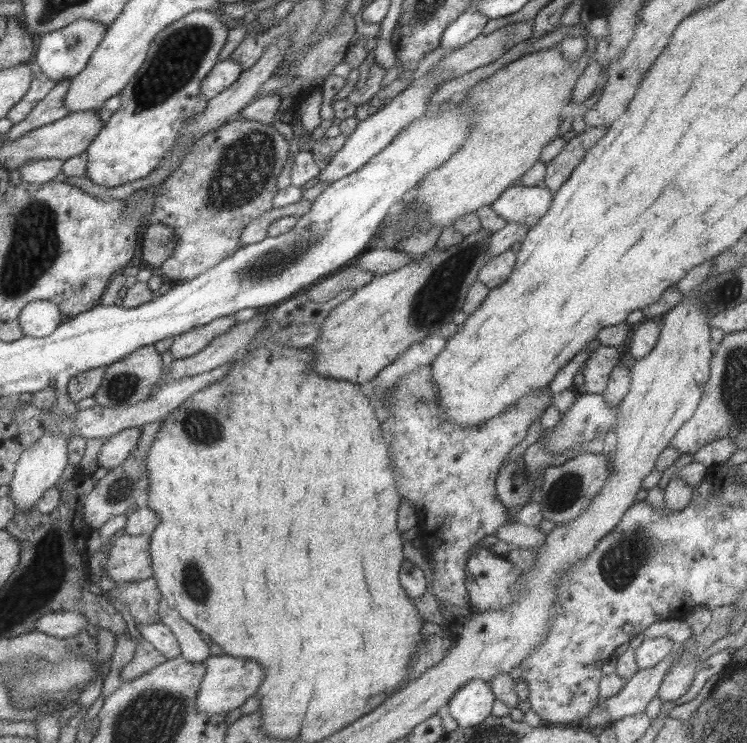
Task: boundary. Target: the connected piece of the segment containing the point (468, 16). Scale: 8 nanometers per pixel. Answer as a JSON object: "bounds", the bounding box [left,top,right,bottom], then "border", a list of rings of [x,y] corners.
{"bounds":[438,9,489,51],"border":[[[469,9],[464,11],[443,30],[438,47],[445,51],[467,44],[481,35],[481,30],[488,20],[489,18],[480,13],[475,13]]]}

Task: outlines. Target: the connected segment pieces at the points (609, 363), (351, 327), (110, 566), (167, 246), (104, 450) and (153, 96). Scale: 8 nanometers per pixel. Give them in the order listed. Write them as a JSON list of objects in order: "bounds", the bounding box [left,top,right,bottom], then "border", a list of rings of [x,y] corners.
[{"bounds":[581,345,620,393],"border":[[[599,345],[587,357],[582,366],[583,383],[581,389],[588,393],[602,393],[606,389],[611,368],[616,365],[620,348]]]},{"bounds":[310,227,491,385],"border":[[[479,227],[454,245],[428,250],[417,260],[405,263],[392,272],[375,275],[373,280],[354,289],[353,294],[333,308],[323,321],[318,339],[310,347],[314,354],[313,370],[325,377],[360,385],[373,378],[411,343],[436,335],[437,330],[451,322],[452,315],[461,310],[468,288],[476,281],[481,265],[488,256],[487,243],[491,233]]]},{"bounds":[103,535,152,583],"border":[[[128,535],[114,538],[107,548],[103,574],[115,583],[139,582],[152,577],[149,557],[149,537]]]},{"bounds":[141,222,176,265],"border":[[[160,222],[148,225],[141,236],[141,258],[148,265],[160,265],[176,243],[173,231]]]},{"bounds":[97,426,140,469],"border":[[[140,426],[125,428],[103,440],[97,455],[97,466],[107,469],[119,466],[135,447],[139,432]]]},{"bounds":[84,10,227,188],"border":[[[207,10],[189,12],[185,14],[185,17],[178,18],[155,34],[155,38],[148,45],[145,60],[133,78],[129,79],[118,92],[120,98],[118,109],[112,112],[87,147],[84,174],[91,182],[105,188],[113,188],[125,182],[142,179],[155,168],[164,154],[175,145],[183,125],[187,121],[192,121],[194,116],[205,108],[207,99],[200,93],[200,82],[217,64],[219,50],[225,46],[227,34],[227,26],[218,19],[215,13]]]}]

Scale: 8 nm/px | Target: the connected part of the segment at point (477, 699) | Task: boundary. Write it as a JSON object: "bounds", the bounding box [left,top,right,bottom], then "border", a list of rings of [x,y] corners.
{"bounds":[446,679,495,727],"border":[[[473,679],[455,690],[446,705],[449,716],[458,726],[468,727],[490,715],[495,699],[487,682]]]}

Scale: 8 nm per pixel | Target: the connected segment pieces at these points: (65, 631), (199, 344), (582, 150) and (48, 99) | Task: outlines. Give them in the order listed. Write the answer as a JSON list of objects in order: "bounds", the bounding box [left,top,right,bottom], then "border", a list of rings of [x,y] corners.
[{"bounds":[34,610,87,638],"border":[[[59,610],[43,614],[35,622],[34,630],[57,638],[69,638],[85,630],[86,624],[87,619],[79,611]]]},{"bounds":[168,315,234,359],"border":[[[233,315],[213,319],[206,325],[178,334],[169,345],[168,350],[173,359],[197,354],[197,352],[203,350],[209,344],[212,338],[219,336],[234,324]]]},{"bounds":[543,127,605,192],"border":[[[585,127],[581,134],[577,134],[567,142],[563,150],[555,155],[551,161],[546,162],[543,184],[555,192],[569,178],[575,165],[585,156],[587,150],[595,145],[601,136],[605,135],[605,128]]]},{"bounds":[3,79,69,141],"border":[[[65,79],[56,83],[56,85],[41,99],[35,103],[35,106],[27,113],[27,116],[11,125],[7,130],[7,134],[3,136],[3,140],[13,141],[23,137],[39,126],[51,124],[59,118],[63,118],[68,112],[63,106],[63,97],[67,92],[69,79]]]}]

